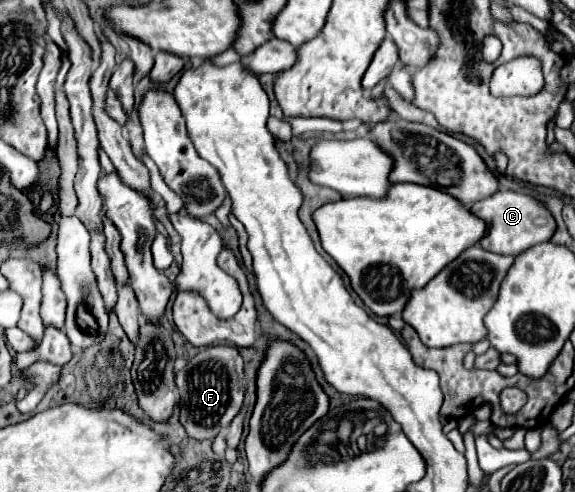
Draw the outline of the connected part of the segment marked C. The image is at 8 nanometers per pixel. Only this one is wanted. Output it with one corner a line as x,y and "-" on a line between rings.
497,190
489,198
479,200
477,204
471,206
471,214
479,216
481,220
487,222
487,232
479,240
479,246
483,250
489,250
495,254
517,256
519,252
531,248
533,244
551,240
551,236
555,232
555,220
541,202
537,202
531,196
511,192
511,190

